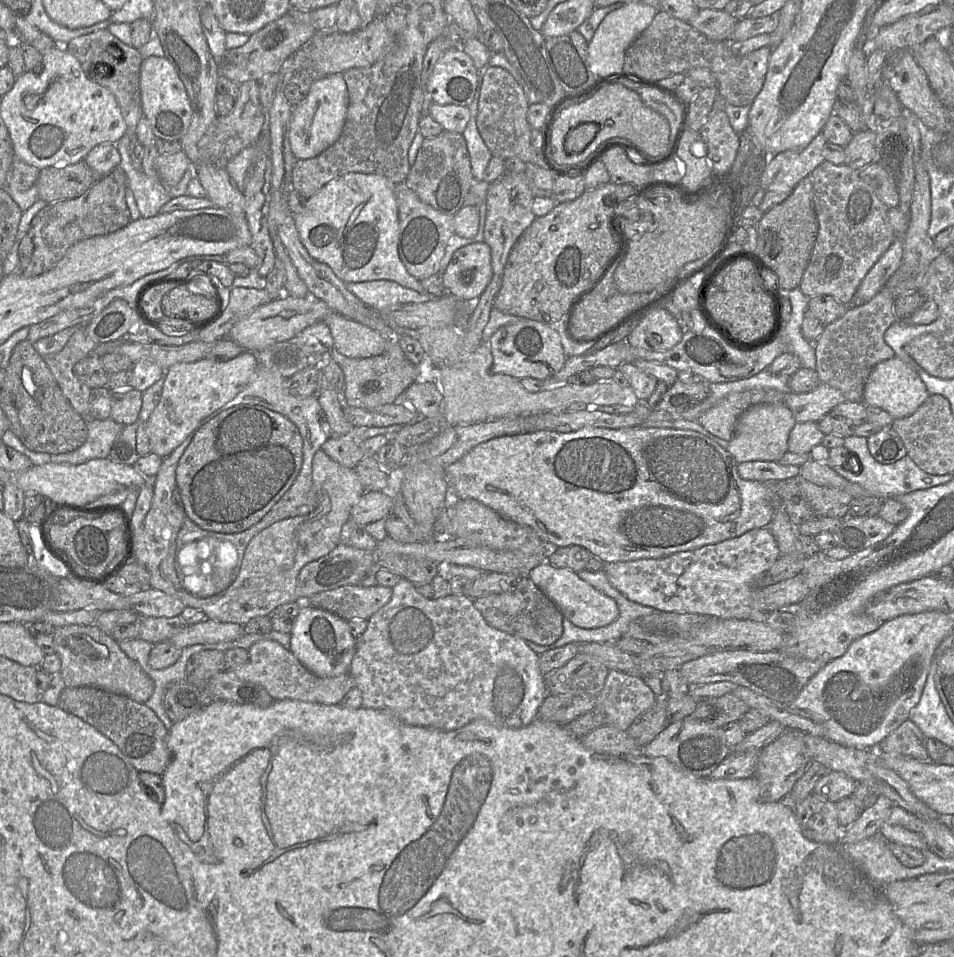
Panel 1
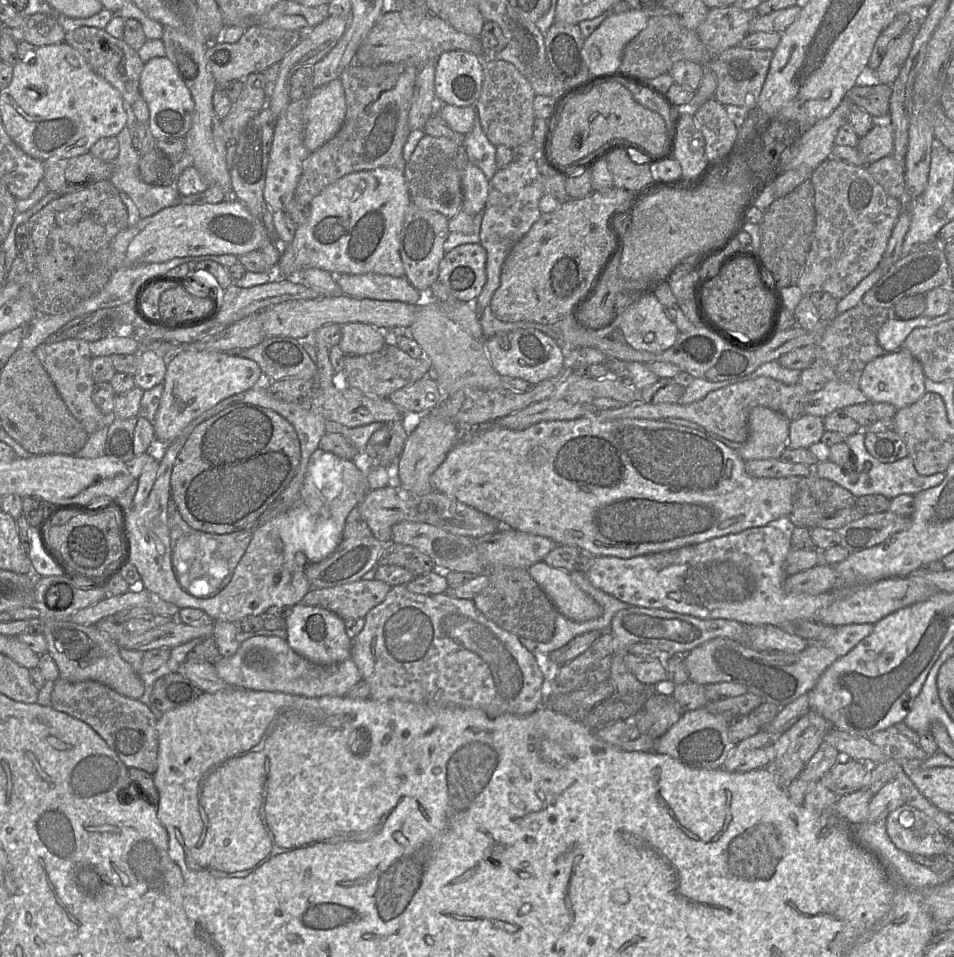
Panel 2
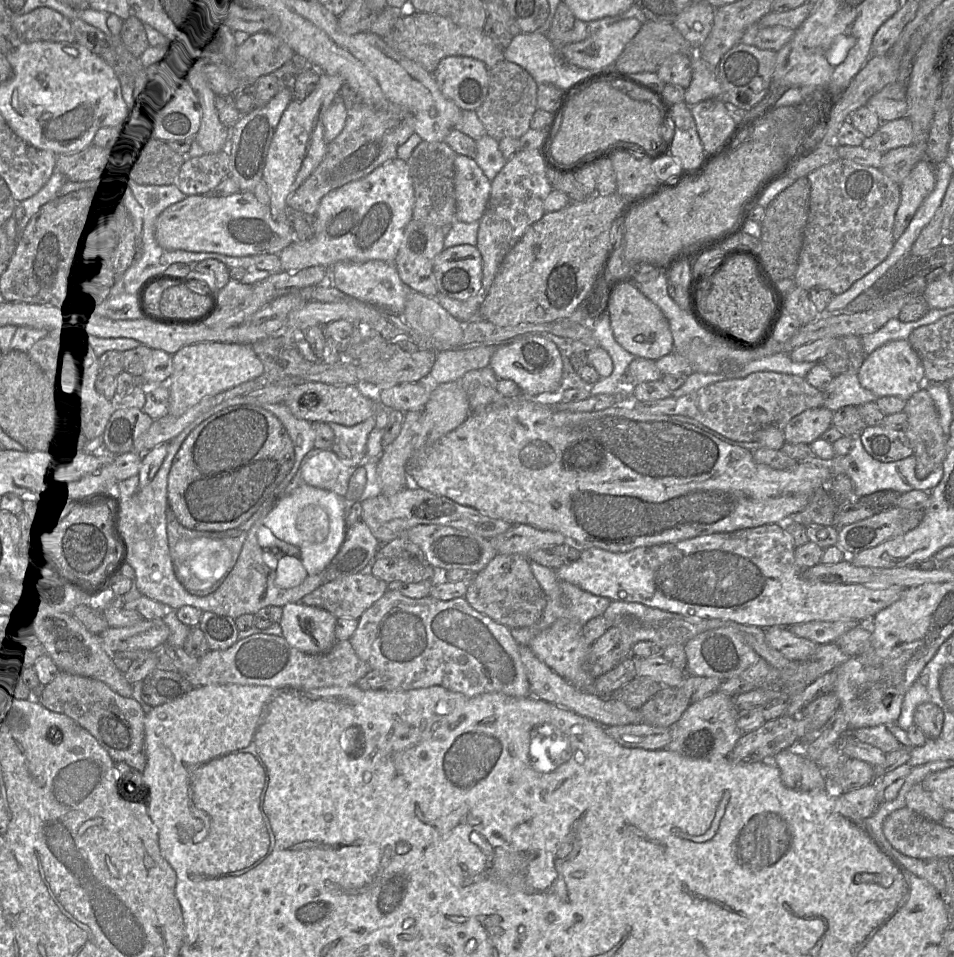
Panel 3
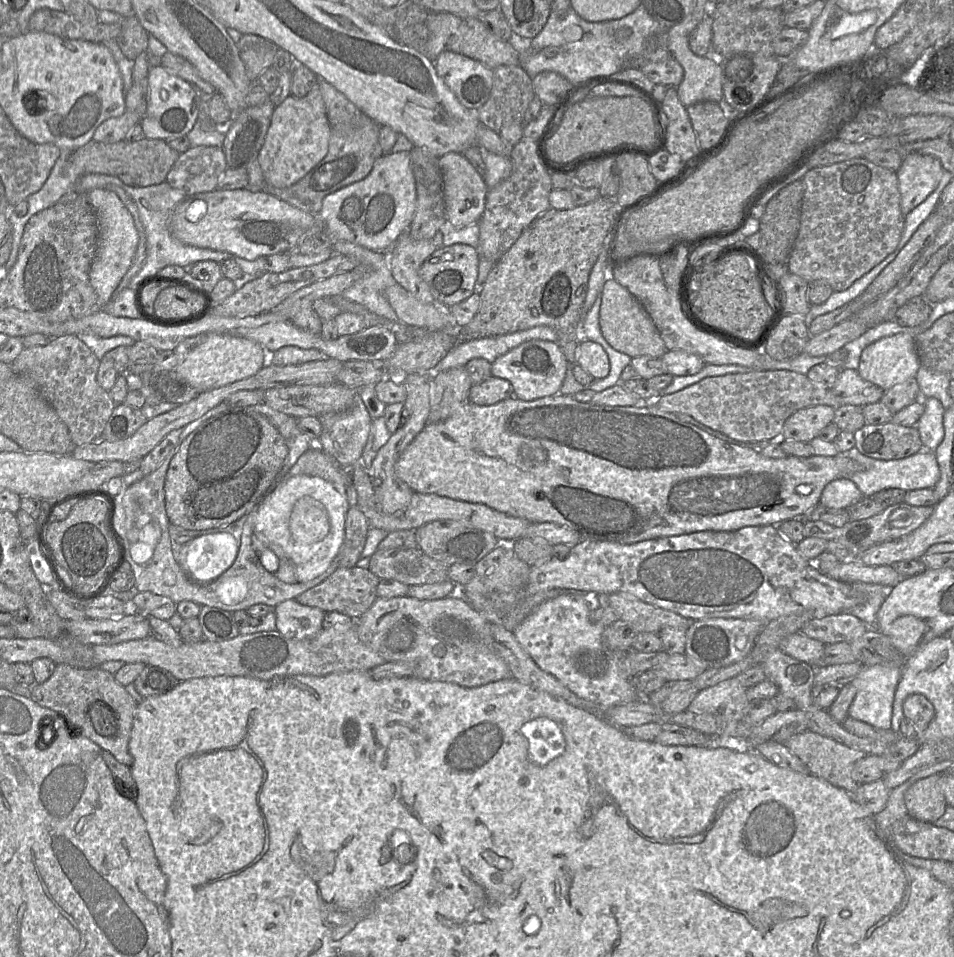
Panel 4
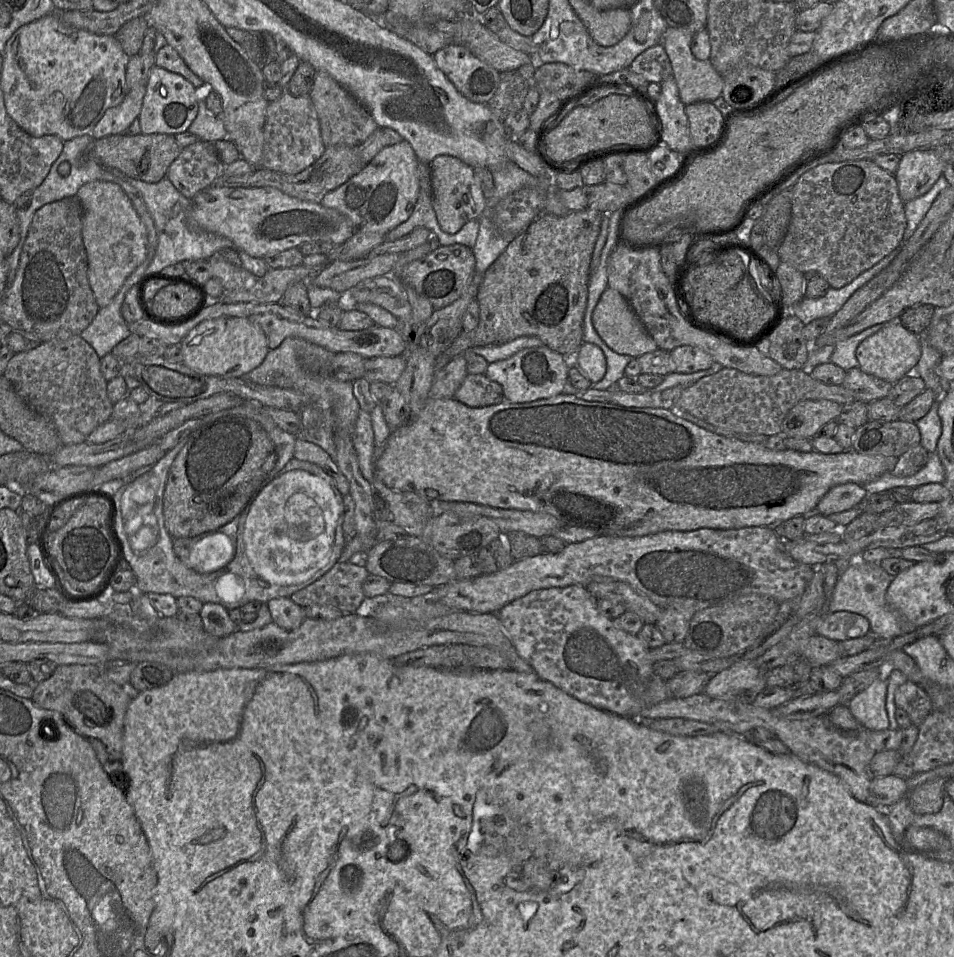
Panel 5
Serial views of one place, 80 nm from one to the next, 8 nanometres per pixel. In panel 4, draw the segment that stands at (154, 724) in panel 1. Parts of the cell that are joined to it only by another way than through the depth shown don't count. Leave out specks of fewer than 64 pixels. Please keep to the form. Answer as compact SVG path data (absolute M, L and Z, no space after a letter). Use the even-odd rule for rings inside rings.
M68 664L56 665L52 676L41 684L34 684L30 696L38 705L61 715L69 727L110 752L127 766L133 763L128 745L137 703L114 676L101 667L77 668Z

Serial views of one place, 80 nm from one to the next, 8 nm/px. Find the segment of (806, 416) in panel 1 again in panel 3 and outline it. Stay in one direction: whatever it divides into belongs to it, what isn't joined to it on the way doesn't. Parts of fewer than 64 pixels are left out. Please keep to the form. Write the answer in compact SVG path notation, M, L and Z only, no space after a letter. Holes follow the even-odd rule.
M856 374L835 376L823 391L823 406L832 412L845 406L858 407L867 402L875 402L877 396L862 387Z

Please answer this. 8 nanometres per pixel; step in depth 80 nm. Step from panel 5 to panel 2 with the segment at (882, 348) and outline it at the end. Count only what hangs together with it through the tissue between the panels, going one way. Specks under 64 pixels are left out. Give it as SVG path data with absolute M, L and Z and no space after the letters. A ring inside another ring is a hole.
M900 349L870 361L862 372L859 388L871 403L885 402L902 409L917 402L927 392L925 379L920 362L908 351Z

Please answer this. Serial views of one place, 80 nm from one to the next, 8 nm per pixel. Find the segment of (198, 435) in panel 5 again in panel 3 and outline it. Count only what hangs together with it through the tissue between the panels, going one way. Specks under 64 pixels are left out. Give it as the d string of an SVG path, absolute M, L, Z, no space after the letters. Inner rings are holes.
M253 404L227 407L198 425L181 444L168 475L168 506L191 530L236 528L271 496L294 462L293 443L275 415Z

